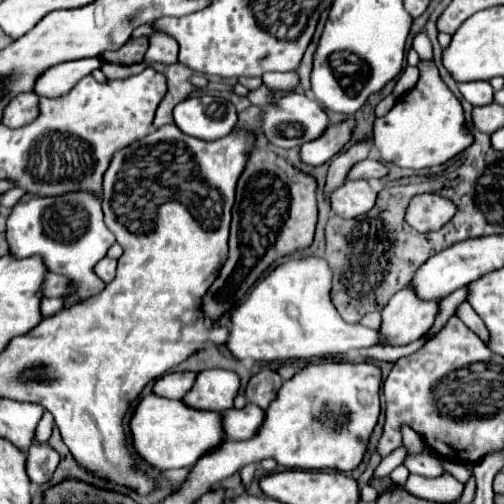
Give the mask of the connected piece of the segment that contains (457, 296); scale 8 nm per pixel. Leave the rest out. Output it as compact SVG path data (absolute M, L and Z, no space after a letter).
M462 287L451 295L443 298L439 303L439 312L435 322L425 336L439 332L447 323L449 318L455 314L457 307L467 298L467 287Z

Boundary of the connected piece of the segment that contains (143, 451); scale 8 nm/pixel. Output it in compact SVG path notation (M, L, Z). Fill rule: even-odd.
M145 395L131 415L129 431L133 437L133 449L137 455L157 471L191 467L205 451L217 447L225 435L221 433L221 413L197 411L181 401Z

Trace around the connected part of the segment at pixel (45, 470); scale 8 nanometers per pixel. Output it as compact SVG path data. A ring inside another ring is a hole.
M33 441L27 451L27 475L33 483L43 485L51 479L55 467L59 463L59 453L49 447L49 443Z

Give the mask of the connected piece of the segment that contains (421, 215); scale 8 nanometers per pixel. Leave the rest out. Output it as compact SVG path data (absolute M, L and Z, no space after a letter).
M421 193L409 201L405 221L421 233L439 231L457 213L457 205L439 193Z

